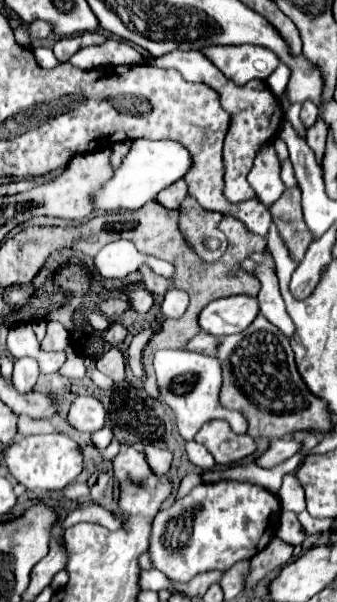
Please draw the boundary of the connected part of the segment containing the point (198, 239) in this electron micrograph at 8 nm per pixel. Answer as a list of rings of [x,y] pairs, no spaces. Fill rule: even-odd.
[[[186,197],[180,207],[180,233],[184,237],[184,241],[188,245],[192,245],[192,249],[206,263],[218,261],[227,248],[227,239],[224,233],[218,229],[218,223],[222,221],[220,213],[214,211],[206,211],[198,205],[196,199]],[[208,237],[218,237],[220,247],[217,250],[210,251],[206,249],[204,241]]]

